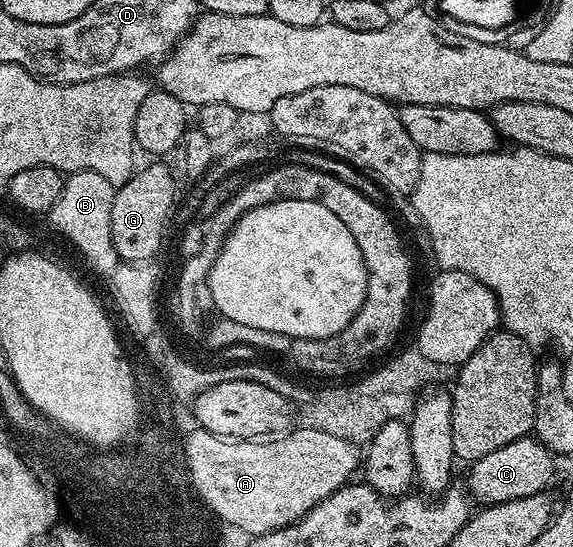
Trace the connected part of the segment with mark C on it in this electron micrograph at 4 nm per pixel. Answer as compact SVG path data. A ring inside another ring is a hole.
M526 436L519 440L511 440L511 444L495 448L495 452L487 452L487 456L483 456L468 467L468 493L476 501L478 498L485 506L503 504L507 500L523 500L523 496L535 496L542 493L548 487L545 485L552 480L553 462L554 455L550 454L536 437Z

